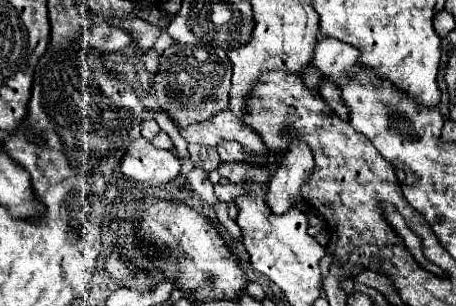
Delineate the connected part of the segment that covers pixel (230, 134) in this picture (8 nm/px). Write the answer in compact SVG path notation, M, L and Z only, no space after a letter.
M224 109L210 117L208 121L198 121L194 125L188 125L186 129L180 129L182 137L188 143L198 143L198 145L216 145L220 139L230 139L238 141L240 145L246 145L248 149L262 149L260 137L254 137L250 129L238 125L234 117L230 117L230 109Z

